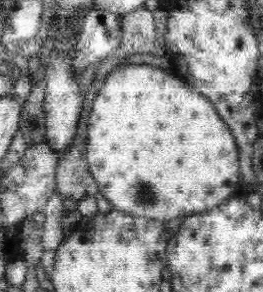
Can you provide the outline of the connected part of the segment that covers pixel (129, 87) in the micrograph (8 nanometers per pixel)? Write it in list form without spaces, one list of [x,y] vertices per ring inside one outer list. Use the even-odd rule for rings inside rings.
[[[121,63],[117,66],[99,85],[93,94],[91,104],[91,113],[87,118],[87,151],[86,158],[90,174],[97,182],[98,191],[107,199],[115,210],[133,215],[135,218],[147,218],[157,222],[165,222],[175,217],[185,217],[191,214],[200,214],[204,211],[212,210],[220,205],[226,199],[231,198],[237,183],[239,183],[239,146],[236,139],[217,114],[216,107],[200,92],[195,91],[191,84],[180,77],[176,72],[165,73],[164,68],[155,67],[152,64]]]

